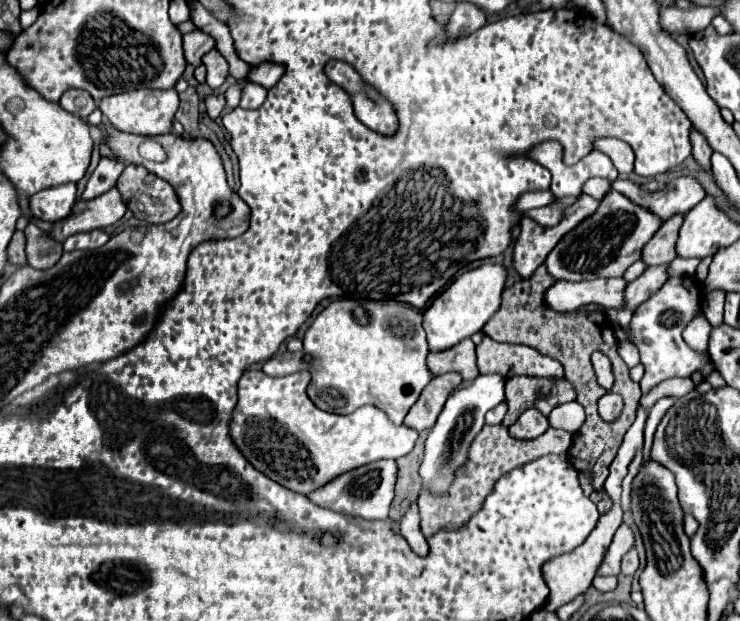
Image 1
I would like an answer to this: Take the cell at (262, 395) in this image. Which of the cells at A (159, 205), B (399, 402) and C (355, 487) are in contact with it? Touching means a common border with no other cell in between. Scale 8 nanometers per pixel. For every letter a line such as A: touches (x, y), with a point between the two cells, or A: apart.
A: apart
B: touches (338, 413)
C: touches (350, 471)

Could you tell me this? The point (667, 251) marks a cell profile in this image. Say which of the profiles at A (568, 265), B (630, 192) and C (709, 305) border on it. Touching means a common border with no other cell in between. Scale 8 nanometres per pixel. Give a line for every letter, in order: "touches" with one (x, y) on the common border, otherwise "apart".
A: touches (649, 240)
B: touches (673, 215)
C: apart

